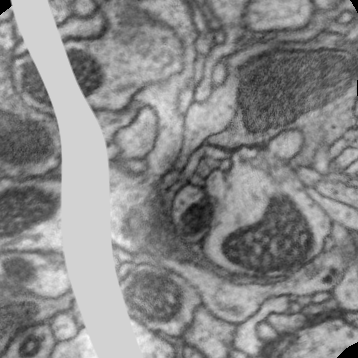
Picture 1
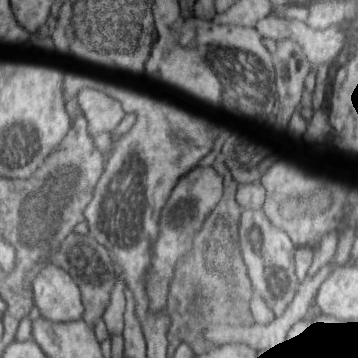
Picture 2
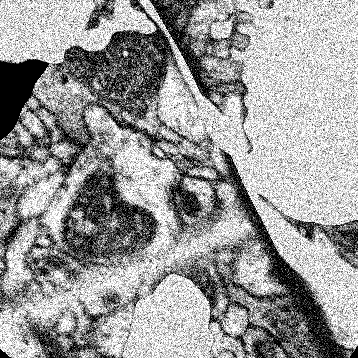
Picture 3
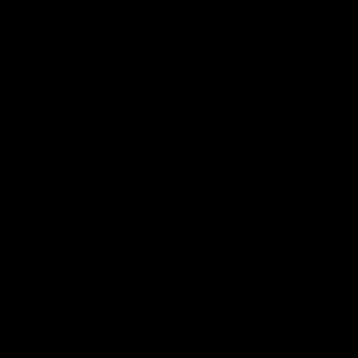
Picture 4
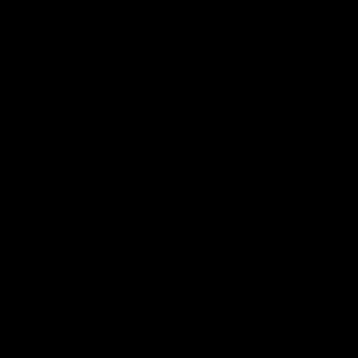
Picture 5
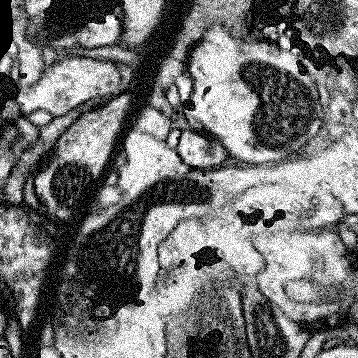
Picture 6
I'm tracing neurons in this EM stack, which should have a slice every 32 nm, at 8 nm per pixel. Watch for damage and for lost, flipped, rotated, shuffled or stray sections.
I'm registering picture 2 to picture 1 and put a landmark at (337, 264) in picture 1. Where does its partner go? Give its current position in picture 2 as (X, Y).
(291, 46)

